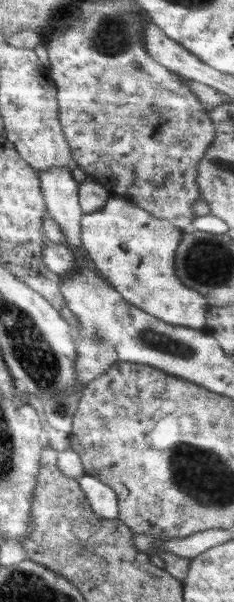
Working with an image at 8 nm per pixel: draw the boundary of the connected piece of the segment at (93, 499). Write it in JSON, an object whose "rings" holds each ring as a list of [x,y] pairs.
{"rings":[[[83,475],[78,483],[97,515],[108,521],[118,518],[117,496],[108,485],[89,475]]]}

